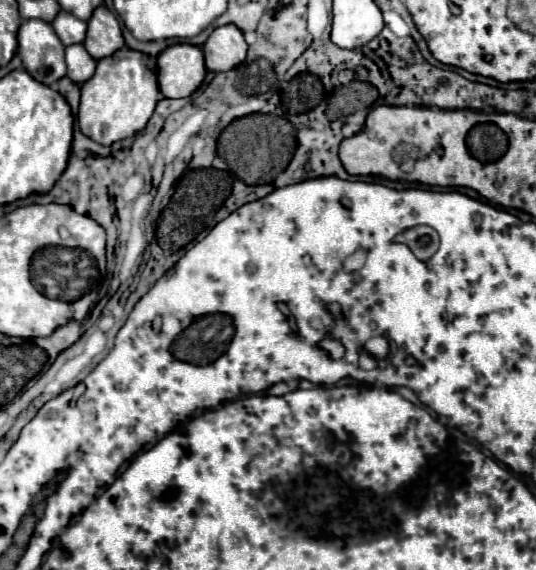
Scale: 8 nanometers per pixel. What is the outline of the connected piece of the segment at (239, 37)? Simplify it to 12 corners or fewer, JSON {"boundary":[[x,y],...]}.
{"boundary":[[215,28],[203,46],[211,72],[229,72],[247,56],[243,32]]}

